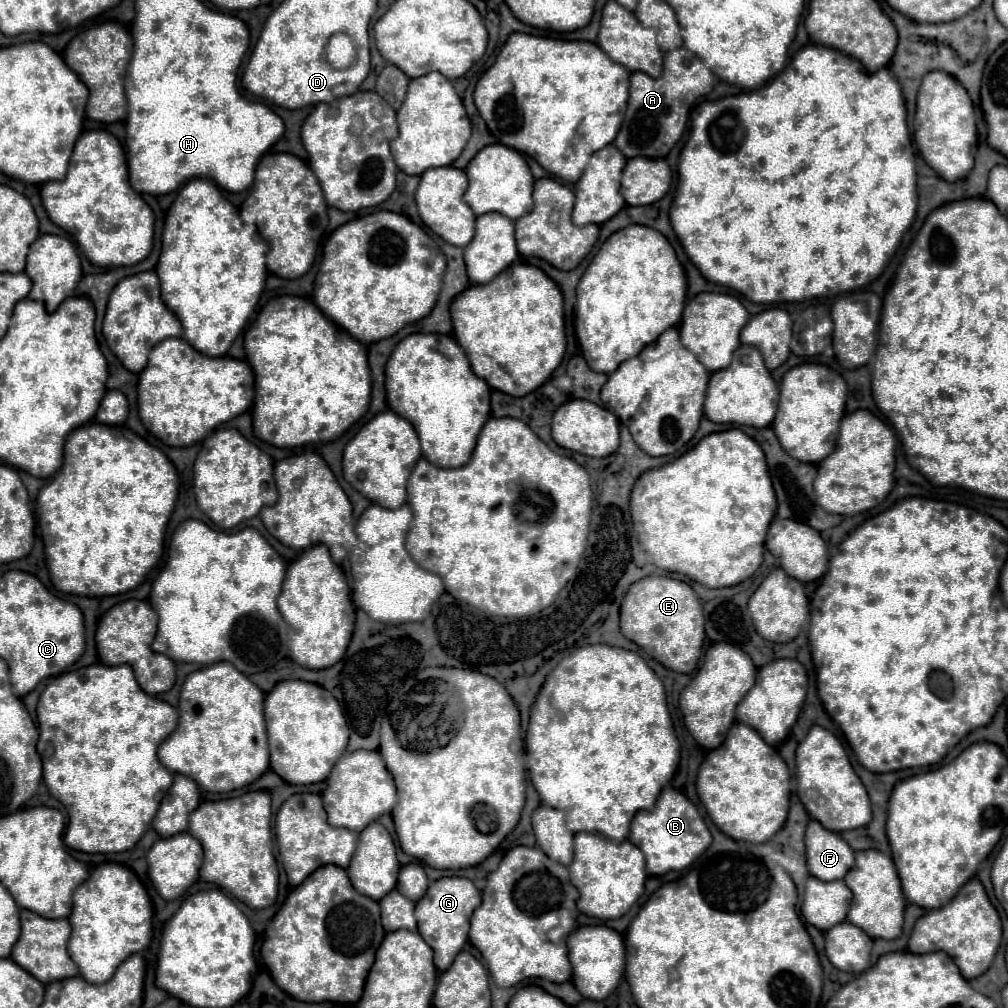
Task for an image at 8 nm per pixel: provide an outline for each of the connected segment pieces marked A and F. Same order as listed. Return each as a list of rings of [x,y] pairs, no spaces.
[[[684,47],[668,51],[664,55],[664,73],[658,79],[650,79],[646,73],[632,73],[630,77],[630,99],[628,109],[624,115],[622,129],[614,141],[614,145],[626,155],[626,159],[632,157],[666,157],[668,151],[680,141],[686,123],[688,113],[698,97],[708,95],[714,89],[716,75],[706,69],[704,63]]]
[[[810,821],[806,829],[806,859],[808,871],[822,881],[844,879],[854,867],[854,851],[834,831],[826,831],[818,821]]]

